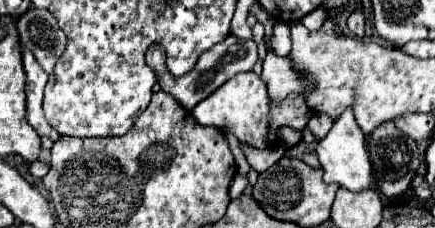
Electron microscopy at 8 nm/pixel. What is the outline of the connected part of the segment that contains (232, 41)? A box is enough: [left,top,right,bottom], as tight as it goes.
[147,34,257,110]

